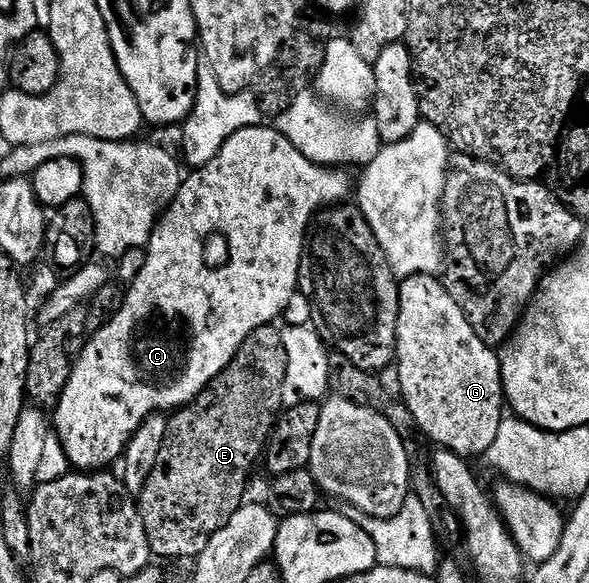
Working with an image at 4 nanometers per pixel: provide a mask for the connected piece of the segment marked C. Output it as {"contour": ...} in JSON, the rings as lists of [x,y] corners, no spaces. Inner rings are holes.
{"contour":[[[262,125],[239,129],[239,133],[227,137],[223,149],[219,149],[219,153],[211,161],[207,161],[207,165],[189,173],[193,175],[186,174],[184,176],[182,185],[178,189],[178,195],[174,197],[173,203],[157,220],[156,227],[147,244],[143,270],[139,272],[139,277],[135,277],[133,283],[128,284],[119,310],[88,336],[85,348],[81,351],[81,356],[77,358],[77,364],[73,366],[71,377],[55,408],[55,414],[57,414],[57,419],[55,415],[55,435],[60,439],[70,464],[78,472],[100,472],[109,467],[108,463],[115,462],[116,464],[125,454],[125,449],[133,435],[149,415],[172,413],[187,406],[192,399],[199,397],[199,393],[203,393],[203,389],[211,380],[219,377],[219,373],[223,369],[227,369],[227,365],[233,360],[235,353],[239,353],[243,341],[247,337],[251,337],[251,333],[255,333],[255,329],[276,324],[278,322],[276,319],[280,320],[284,316],[291,297],[298,294],[299,291],[299,265],[305,252],[307,232],[310,230],[317,212],[326,205],[337,205],[348,200],[345,199],[348,195],[350,198],[349,179],[343,172],[345,171],[336,166],[321,166],[312,163],[299,153],[299,149],[276,126]]]}

